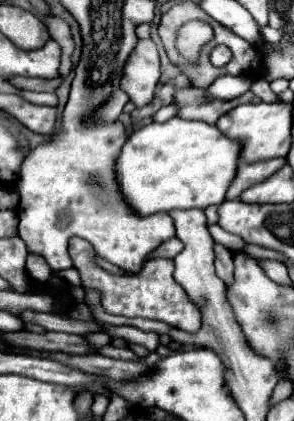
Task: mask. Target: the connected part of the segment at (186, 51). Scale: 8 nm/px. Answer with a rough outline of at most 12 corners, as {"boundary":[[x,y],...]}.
{"boundary":[[187,22],[179,30],[179,52],[195,58],[213,38],[207,22]]}

